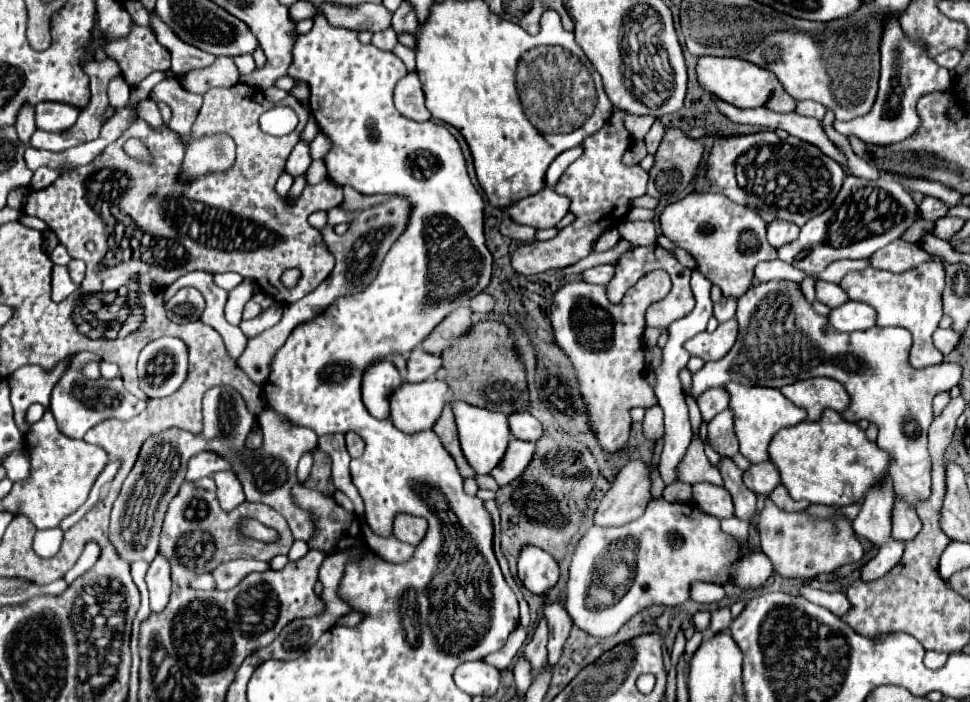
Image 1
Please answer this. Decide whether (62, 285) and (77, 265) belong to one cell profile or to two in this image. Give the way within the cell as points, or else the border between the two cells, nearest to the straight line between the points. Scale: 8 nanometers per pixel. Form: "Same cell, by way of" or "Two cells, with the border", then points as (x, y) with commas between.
Two cells, with the border (67, 266), (72, 282), (74, 282), (74, 284), (76, 284), (76, 286), (79, 287)

